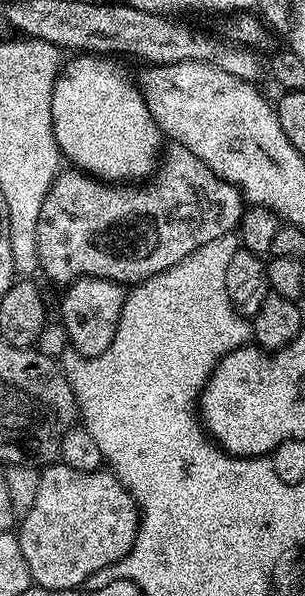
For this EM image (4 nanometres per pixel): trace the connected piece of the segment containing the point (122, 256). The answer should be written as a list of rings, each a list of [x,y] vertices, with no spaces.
[[[172,143],[170,147],[168,152],[166,149],[153,179],[138,186],[104,182],[78,170],[60,171],[47,192],[37,222],[37,250],[42,275],[47,275],[60,286],[72,284],[82,276],[134,286],[169,270],[169,266],[181,262],[181,258],[193,254],[193,250],[205,246],[205,242],[213,242],[213,238],[221,238],[221,234],[235,232],[245,211],[243,195],[213,174],[213,170],[209,170],[209,166],[205,166],[205,162],[197,159],[188,148],[182,148],[177,143]]]

